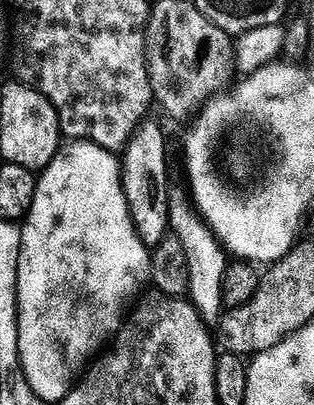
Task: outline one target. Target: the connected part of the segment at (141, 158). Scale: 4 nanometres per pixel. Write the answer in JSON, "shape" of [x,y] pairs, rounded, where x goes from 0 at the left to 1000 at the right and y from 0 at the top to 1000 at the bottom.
{"shape":[[[487,299],[449,304],[389,375],[389,440],[408,523],[439,585],[475,615],[506,607],[541,580],[545,496],[551,474],[535,472],[535,353],[522,323]]]}

